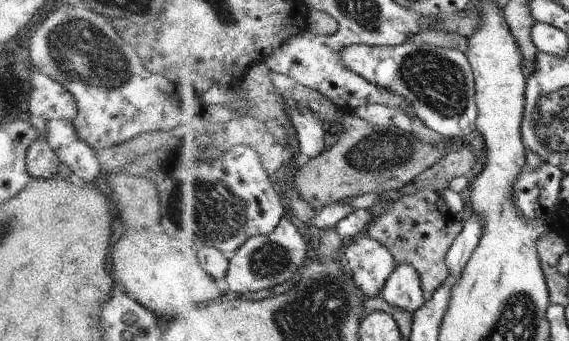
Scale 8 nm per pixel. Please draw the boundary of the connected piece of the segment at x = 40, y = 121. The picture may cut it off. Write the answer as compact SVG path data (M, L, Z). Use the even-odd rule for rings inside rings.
M31 117L31 125L39 131L39 137L35 143L29 147L26 157L27 173L32 178L49 182L53 176L57 175L57 167L60 161L57 154L47 143L47 123L42 117Z

